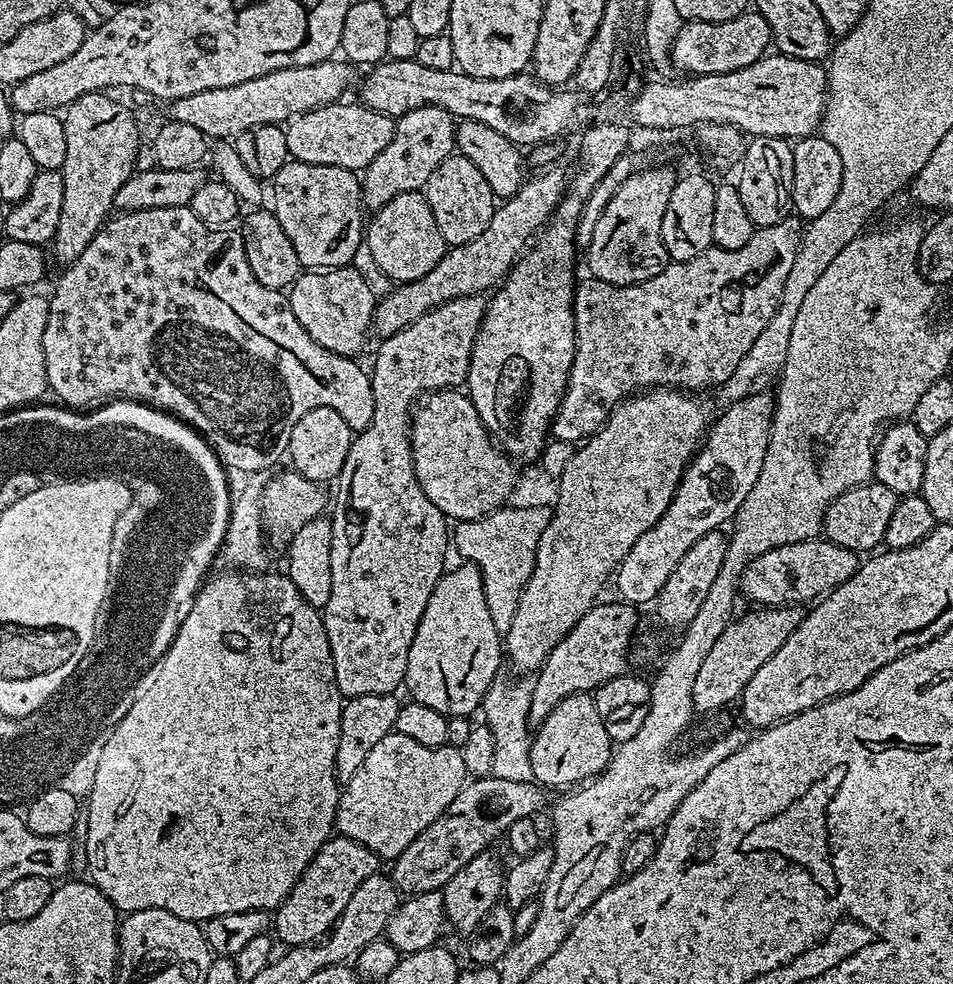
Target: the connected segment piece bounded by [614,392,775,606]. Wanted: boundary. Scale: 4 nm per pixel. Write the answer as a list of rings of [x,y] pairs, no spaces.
[[[755,392],[723,410],[724,414],[713,428],[711,425],[701,446],[684,469],[674,498],[662,518],[639,536],[627,551],[626,558],[617,565],[614,584],[616,580],[617,597],[623,603],[633,606],[653,603],[683,554],[702,535],[717,531],[726,520],[731,521],[758,480],[775,412],[773,397],[769,393]]]

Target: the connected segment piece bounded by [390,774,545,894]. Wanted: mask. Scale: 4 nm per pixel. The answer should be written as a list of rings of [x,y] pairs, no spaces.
[[[491,774],[469,779],[462,791],[454,798],[454,802],[446,806],[441,816],[434,818],[434,822],[430,822],[430,826],[426,826],[426,830],[422,830],[422,834],[418,834],[418,838],[414,838],[414,842],[410,842],[410,846],[406,846],[406,850],[402,850],[402,854],[396,857],[391,865],[392,872],[390,871],[390,879],[396,891],[400,894],[441,891],[444,884],[450,882],[450,878],[454,878],[454,874],[458,874],[462,866],[466,866],[466,862],[491,849],[493,847],[491,844],[505,835],[512,822],[520,818],[535,817],[536,812],[542,811],[544,792],[545,789],[531,779],[507,780],[494,778]]]

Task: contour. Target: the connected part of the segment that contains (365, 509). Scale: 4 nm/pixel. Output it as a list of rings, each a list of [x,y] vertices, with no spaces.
[[[483,295],[463,296],[454,298],[445,304],[439,304],[431,308],[422,318],[410,322],[402,330],[398,330],[392,336],[383,337],[379,341],[380,349],[376,352],[376,361],[370,367],[372,378],[372,389],[374,390],[374,416],[370,418],[370,426],[366,426],[355,433],[350,454],[346,454],[346,462],[342,466],[339,476],[334,481],[336,487],[336,501],[330,504],[330,519],[332,521],[332,541],[330,542],[330,602],[322,609],[324,617],[324,629],[330,646],[330,654],[334,662],[334,678],[336,679],[336,690],[341,697],[351,698],[354,696],[365,696],[366,694],[382,694],[383,696],[395,693],[396,687],[404,684],[404,671],[410,654],[410,646],[414,642],[414,634],[418,630],[418,622],[426,610],[426,602],[430,602],[430,594],[434,594],[434,586],[440,581],[446,571],[444,555],[450,552],[450,520],[444,515],[430,498],[422,490],[420,483],[416,481],[416,471],[412,465],[412,442],[410,439],[410,425],[412,414],[418,401],[429,390],[442,388],[459,389],[467,381],[468,367],[470,366],[470,354],[474,346],[474,338],[480,329],[480,323],[484,317],[486,300]]]

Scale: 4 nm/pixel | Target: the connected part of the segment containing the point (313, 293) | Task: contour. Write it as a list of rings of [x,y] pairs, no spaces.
[[[354,266],[301,271],[286,292],[294,318],[326,350],[339,356],[355,357],[364,348],[364,339],[374,324],[378,298],[370,290],[366,278]]]

